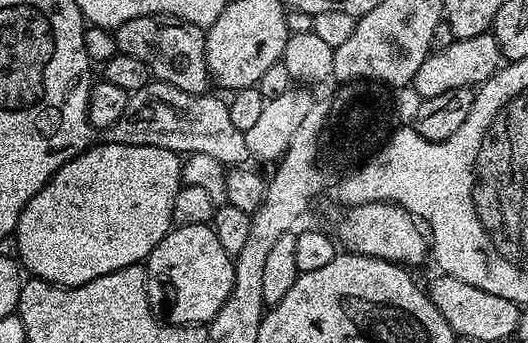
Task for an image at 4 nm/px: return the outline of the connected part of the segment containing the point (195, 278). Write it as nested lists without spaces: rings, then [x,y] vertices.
[[[202,224],[201,226],[175,226],[171,231],[165,234],[165,238],[161,238],[161,242],[157,242],[155,249],[147,255],[145,261],[147,270],[147,299],[152,305],[163,308],[171,307],[170,323],[180,326],[207,326],[217,314],[217,310],[221,310],[221,306],[225,306],[225,298],[229,298],[229,290],[233,290],[233,270],[235,269],[235,261],[225,249],[221,247],[221,242],[217,242],[217,234],[211,224]]]

